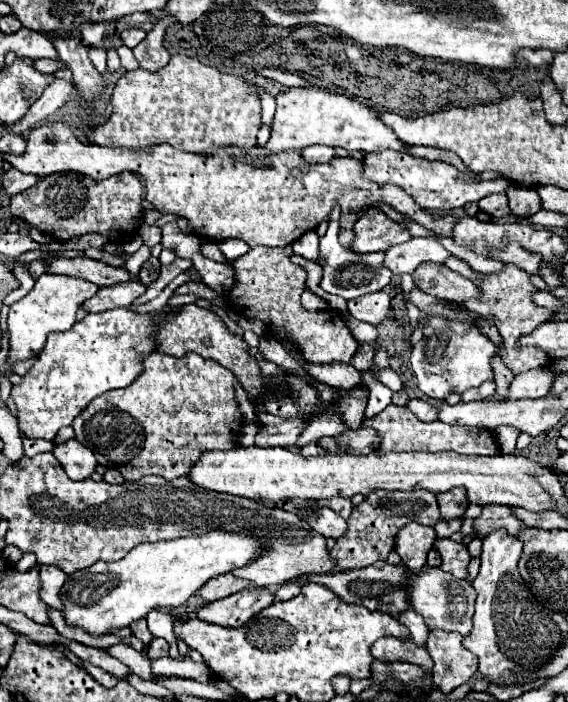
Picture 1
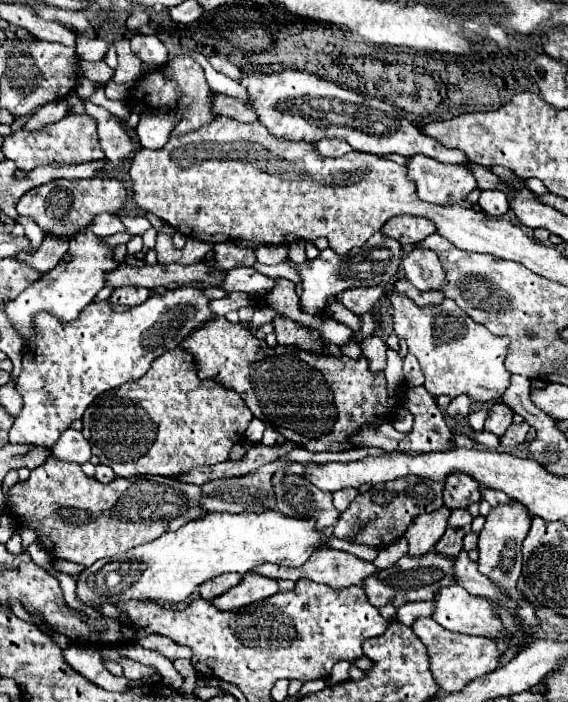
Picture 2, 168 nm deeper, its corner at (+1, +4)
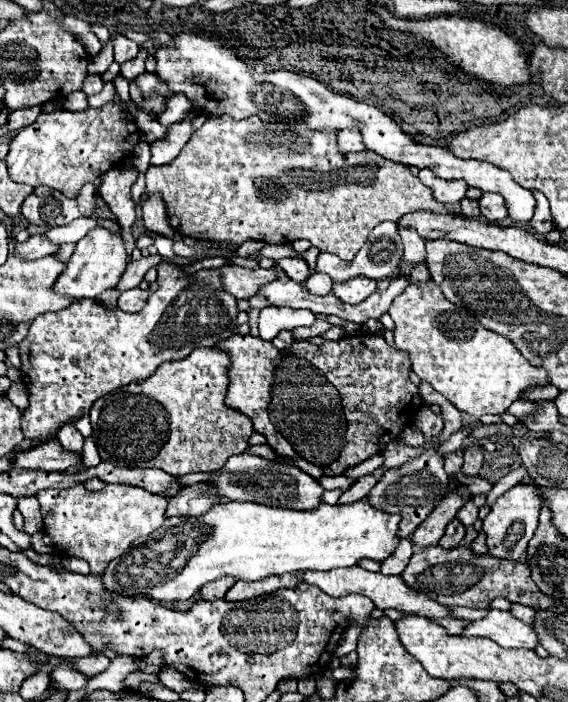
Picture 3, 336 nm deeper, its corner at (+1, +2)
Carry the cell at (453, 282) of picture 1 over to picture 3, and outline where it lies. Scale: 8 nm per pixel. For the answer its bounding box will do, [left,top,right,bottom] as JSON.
[399,228,427,266]

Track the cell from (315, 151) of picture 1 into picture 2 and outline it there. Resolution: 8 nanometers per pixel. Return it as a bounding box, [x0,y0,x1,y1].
[317,138,353,158]

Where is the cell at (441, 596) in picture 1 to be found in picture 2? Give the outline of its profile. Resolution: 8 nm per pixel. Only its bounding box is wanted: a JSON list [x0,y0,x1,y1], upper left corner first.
[433,584,513,638]

